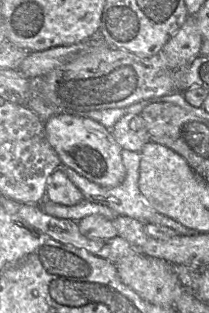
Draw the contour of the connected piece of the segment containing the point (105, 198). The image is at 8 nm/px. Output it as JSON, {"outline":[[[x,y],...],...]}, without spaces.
{"outline":[[[121,150],[126,169],[124,181],[116,187],[103,187],[78,174],[75,170],[61,165],[69,180],[78,187],[84,199],[111,208],[117,215],[127,216],[141,223],[149,223],[159,214],[139,190],[140,153]]]}

